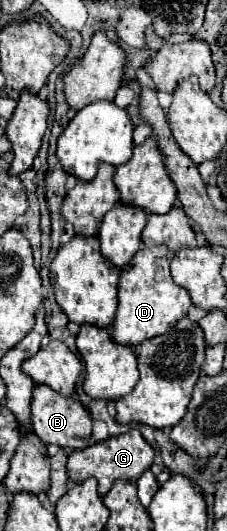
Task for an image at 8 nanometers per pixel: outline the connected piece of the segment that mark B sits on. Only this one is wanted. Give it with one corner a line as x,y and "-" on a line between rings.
37,385
31,401
31,413
33,431
47,445
59,445
63,449
83,449
91,443
91,415
79,401
63,397
47,385

